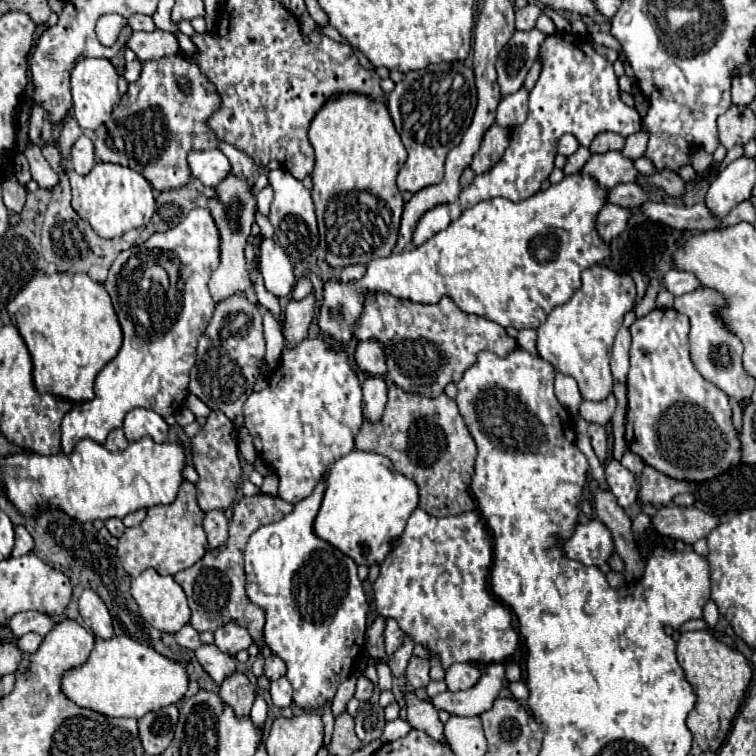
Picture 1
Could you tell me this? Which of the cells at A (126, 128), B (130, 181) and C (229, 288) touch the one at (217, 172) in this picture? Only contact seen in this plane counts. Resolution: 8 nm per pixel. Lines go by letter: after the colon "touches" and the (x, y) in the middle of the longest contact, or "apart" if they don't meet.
A: touches (191, 151)
B: apart
C: touches (223, 178)

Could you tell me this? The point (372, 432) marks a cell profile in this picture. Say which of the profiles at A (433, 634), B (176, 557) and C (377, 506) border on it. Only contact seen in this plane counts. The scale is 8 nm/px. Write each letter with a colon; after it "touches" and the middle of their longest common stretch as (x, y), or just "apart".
A: touches (445, 516)
B: apart
C: touches (395, 470)

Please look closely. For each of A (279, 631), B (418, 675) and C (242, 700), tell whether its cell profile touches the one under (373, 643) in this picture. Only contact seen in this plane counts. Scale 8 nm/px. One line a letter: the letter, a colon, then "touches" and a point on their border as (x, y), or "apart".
A: touches (364, 640)
B: apart
C: apart

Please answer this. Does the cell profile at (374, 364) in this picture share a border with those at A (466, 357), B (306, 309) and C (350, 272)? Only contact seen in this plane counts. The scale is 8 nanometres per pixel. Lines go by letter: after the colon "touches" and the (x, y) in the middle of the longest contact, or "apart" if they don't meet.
A: touches (383, 350)
B: apart
C: apart

